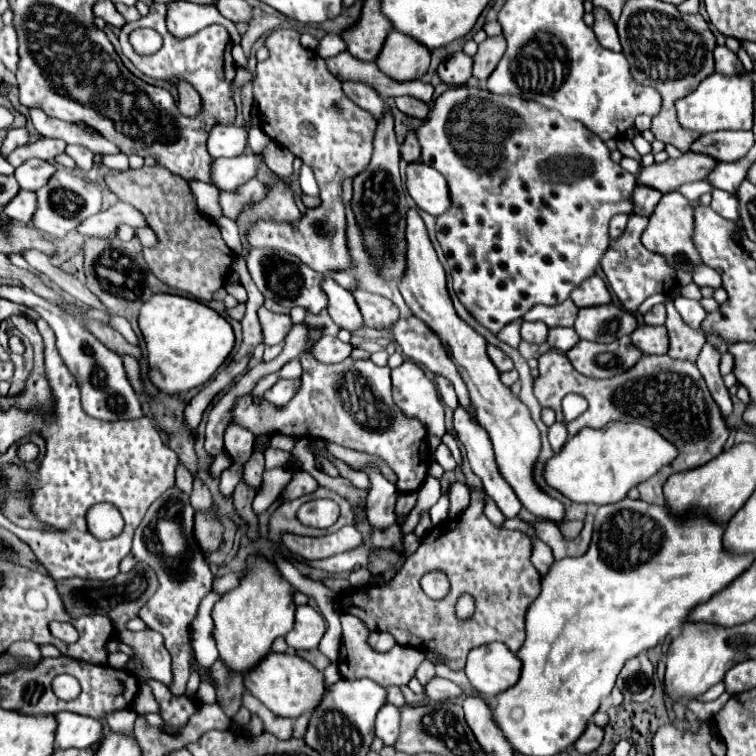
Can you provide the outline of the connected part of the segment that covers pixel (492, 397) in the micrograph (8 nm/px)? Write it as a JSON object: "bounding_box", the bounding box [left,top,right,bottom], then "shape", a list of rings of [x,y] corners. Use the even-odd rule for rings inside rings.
{"bounding_box":[400,209,564,525],"shape":[[[410,209],[406,213],[406,271],[400,279],[400,293],[406,301],[406,305],[412,309],[412,313],[428,323],[436,335],[444,341],[444,347],[448,351],[448,357],[464,377],[464,383],[468,387],[472,405],[476,407],[478,423],[488,431],[490,441],[494,445],[496,463],[500,467],[500,473],[508,481],[508,485],[514,489],[516,497],[520,499],[522,507],[528,509],[532,515],[540,519],[554,521],[556,525],[564,523],[564,505],[558,499],[552,499],[546,495],[534,481],[534,465],[540,455],[540,431],[534,425],[528,407],[512,395],[512,391],[500,381],[500,373],[496,371],[494,363],[486,355],[486,343],[484,337],[478,335],[470,325],[466,325],[454,311],[452,301],[448,297],[446,289],[446,273],[442,263],[436,257],[436,251],[428,239],[426,225],[418,213],[418,209]]]}

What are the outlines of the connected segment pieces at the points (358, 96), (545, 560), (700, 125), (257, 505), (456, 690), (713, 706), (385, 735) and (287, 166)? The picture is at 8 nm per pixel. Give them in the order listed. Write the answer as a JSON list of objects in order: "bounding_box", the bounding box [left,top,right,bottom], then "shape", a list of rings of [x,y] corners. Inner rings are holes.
[{"bounding_box":[342,81,384,119],"shape":[[[342,81],[342,89],[356,105],[360,105],[366,111],[370,111],[376,119],[382,117],[384,101],[380,99],[380,95],[370,85],[360,83],[360,81]]]},{"bounding_box":[530,539,554,575],"shape":[[[532,539],[532,555],[530,555],[530,561],[538,569],[538,573],[544,575],[544,571],[548,571],[548,567],[554,561],[552,549],[546,543],[542,543],[540,539]]]},{"bounding_box":[676,71,754,133],"shape":[[[748,71],[740,75],[722,75],[712,73],[708,75],[696,91],[686,95],[684,99],[676,101],[676,111],[682,127],[688,127],[692,131],[712,133],[720,129],[752,129],[752,115],[754,115],[754,83],[752,75]]]},{"bounding_box":[252,457,302,515],"shape":[[[290,457],[290,461],[282,467],[276,469],[268,469],[262,475],[262,487],[258,489],[254,501],[252,501],[252,509],[256,515],[262,515],[264,511],[268,511],[280,497],[280,493],[286,489],[286,485],[292,479],[292,471],[302,469],[302,463],[298,457]]]},{"bounding_box":[424,677,462,701],"shape":[[[434,677],[432,683],[428,683],[428,687],[424,687],[424,693],[432,701],[448,701],[448,699],[458,699],[462,695],[462,689],[448,679]]]},{"bounding_box":[686,693,730,719],"shape":[[[722,693],[716,701],[710,701],[710,703],[692,701],[692,703],[686,703],[686,707],[688,707],[698,719],[712,719],[712,715],[716,715],[716,711],[720,711],[720,707],[724,707],[724,703],[726,703],[728,697],[730,697],[728,693]]]},{"bounding_box":[376,703,400,745],"shape":[[[386,703],[376,717],[376,737],[384,741],[384,745],[394,745],[400,731],[400,709]]]},{"bounding_box":[262,141,294,185],"shape":[[[270,141],[262,155],[264,155],[264,163],[270,167],[270,171],[274,171],[280,179],[284,179],[288,185],[292,185],[294,155],[286,147],[280,147],[276,141]]]}]

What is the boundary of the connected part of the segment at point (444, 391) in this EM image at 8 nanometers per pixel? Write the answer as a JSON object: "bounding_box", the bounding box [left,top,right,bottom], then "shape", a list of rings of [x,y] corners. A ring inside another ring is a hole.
{"bounding_box":[436,377,458,411],"shape":[[[436,377],[436,385],[438,385],[438,393],[440,393],[442,403],[454,411],[458,407],[458,399],[456,399],[452,383],[448,383],[448,379],[444,379],[444,377]]]}

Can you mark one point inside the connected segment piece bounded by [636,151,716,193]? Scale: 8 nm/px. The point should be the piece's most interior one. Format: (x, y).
(668, 176)

